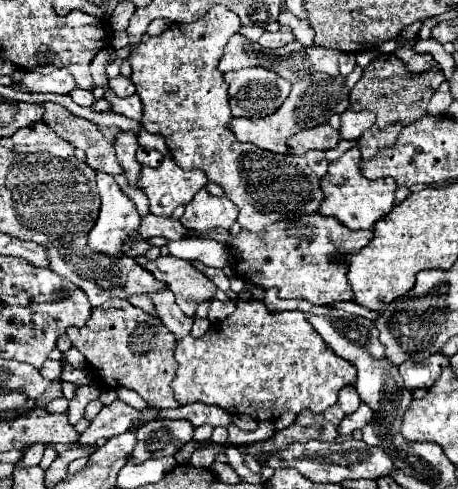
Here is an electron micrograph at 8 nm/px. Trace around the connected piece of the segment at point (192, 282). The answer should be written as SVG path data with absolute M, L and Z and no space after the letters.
M169 254L169 256L159 256L153 262L139 256L137 262L173 290L177 306L187 316L195 316L195 310L201 302L215 298L217 286L213 284L213 280L207 278L203 272L195 270L187 260Z

